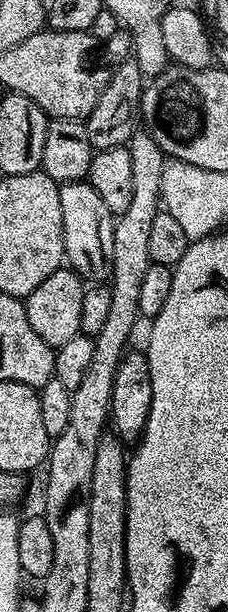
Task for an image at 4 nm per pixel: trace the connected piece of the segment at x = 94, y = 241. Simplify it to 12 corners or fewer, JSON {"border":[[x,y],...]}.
{"border":[[84,181],[59,185],[63,254],[103,282],[116,217]]}

